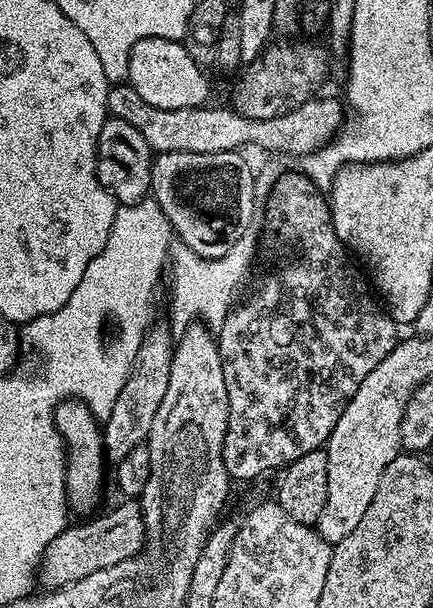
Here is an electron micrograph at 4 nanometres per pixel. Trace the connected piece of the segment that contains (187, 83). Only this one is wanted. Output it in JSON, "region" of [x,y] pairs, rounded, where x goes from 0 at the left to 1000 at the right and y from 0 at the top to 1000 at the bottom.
{"region":[[[333,63],[314,69],[298,87],[296,140],[307,141],[339,171],[363,178],[409,179],[434,174],[473,174],[483,161],[483,128],[471,113],[400,115],[400,76],[395,63]]]}

